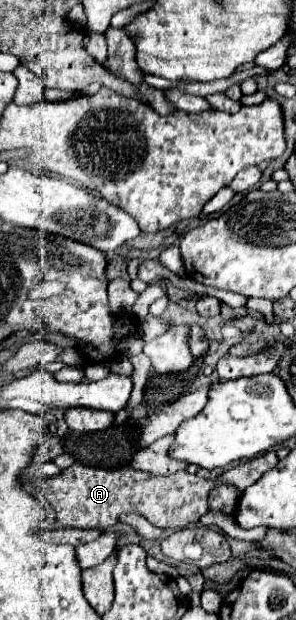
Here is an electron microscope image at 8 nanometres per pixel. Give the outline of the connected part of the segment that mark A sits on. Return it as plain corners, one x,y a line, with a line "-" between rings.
274,451
264,453
262,457
254,457
244,461
216,479
202,479
198,475
190,475
188,471
178,471
168,477
154,477
152,473
142,473
132,469
130,465
120,469
100,469
88,467
82,463
74,463
72,467
60,471
56,477
44,477
36,481
38,493
52,505
56,511
56,521
62,527
78,527
78,529
96,529
108,531
118,523
122,513
140,513
152,525
164,529
184,529
190,523
196,523
204,513
208,513
208,493
220,485
222,481
236,485
240,491
256,483
266,471
276,467
278,457

